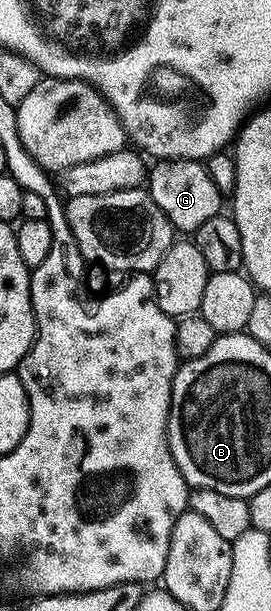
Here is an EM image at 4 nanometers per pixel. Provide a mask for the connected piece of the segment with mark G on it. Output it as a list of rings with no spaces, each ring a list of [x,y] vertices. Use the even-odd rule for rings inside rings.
[[[166,158],[152,163],[147,174],[147,189],[151,200],[159,204],[163,216],[173,226],[174,231],[182,235],[192,235],[199,224],[211,220],[211,216],[222,213],[223,196],[219,188],[215,188],[215,180],[211,180],[209,167],[204,161],[195,158]]]

